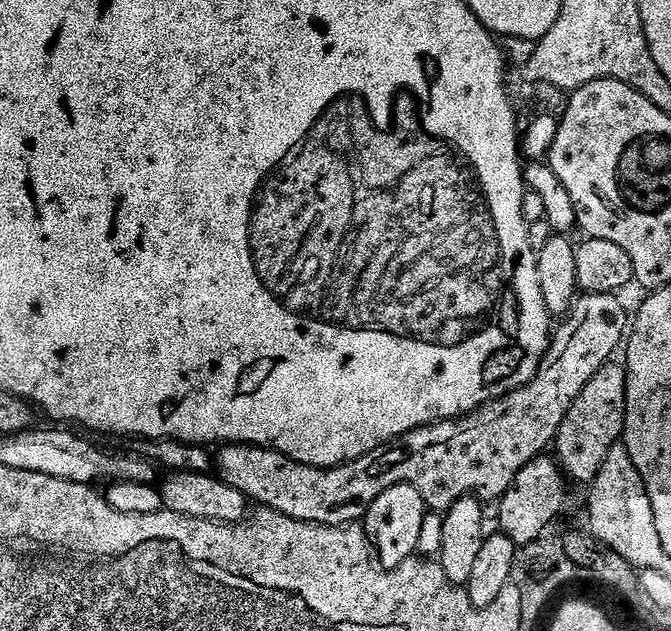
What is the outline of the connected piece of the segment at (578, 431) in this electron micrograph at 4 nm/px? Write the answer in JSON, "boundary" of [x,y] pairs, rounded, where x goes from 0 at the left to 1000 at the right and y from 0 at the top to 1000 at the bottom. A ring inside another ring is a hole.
{"boundary":[[[918,575],[897,580],[897,586],[873,605],[873,618],[867,618],[855,643],[849,643],[826,699],[836,743],[870,770],[881,769],[888,759],[891,745],[897,745],[897,732],[903,732],[903,719],[925,702],[930,688],[936,591],[928,575]]]}

